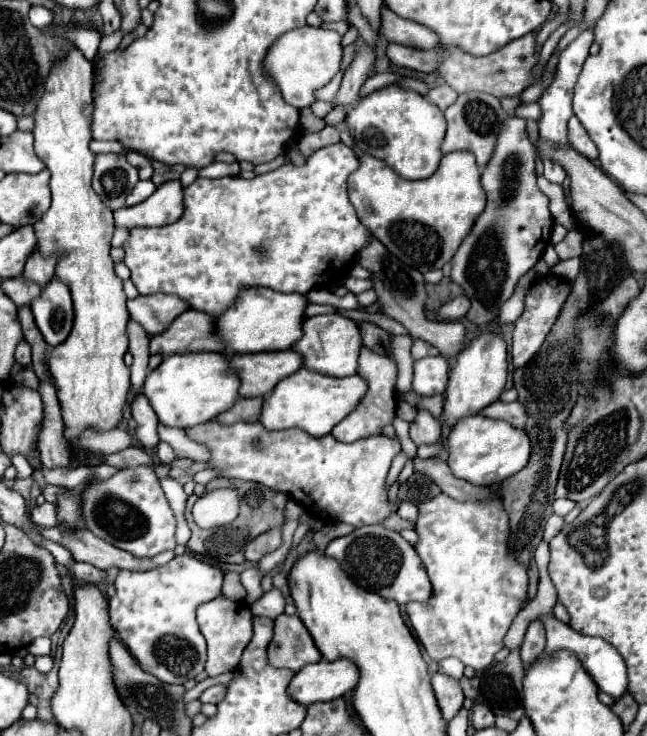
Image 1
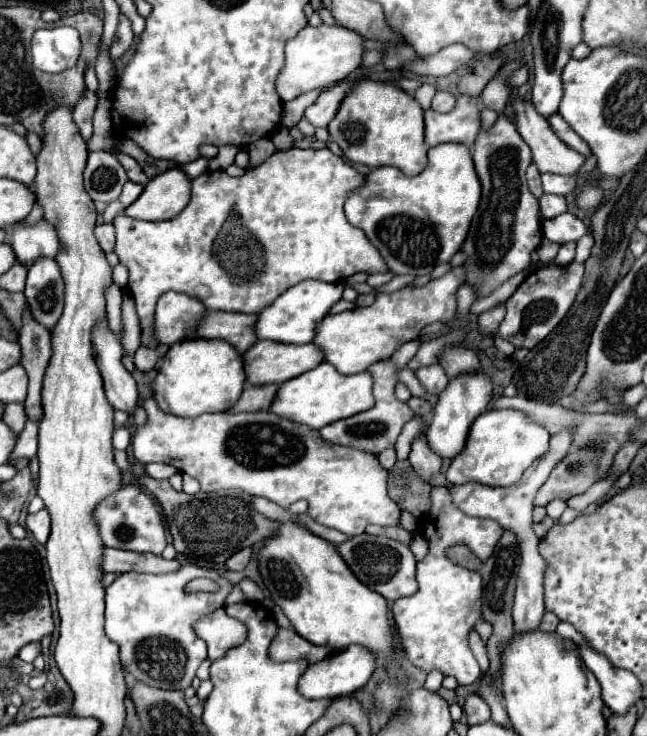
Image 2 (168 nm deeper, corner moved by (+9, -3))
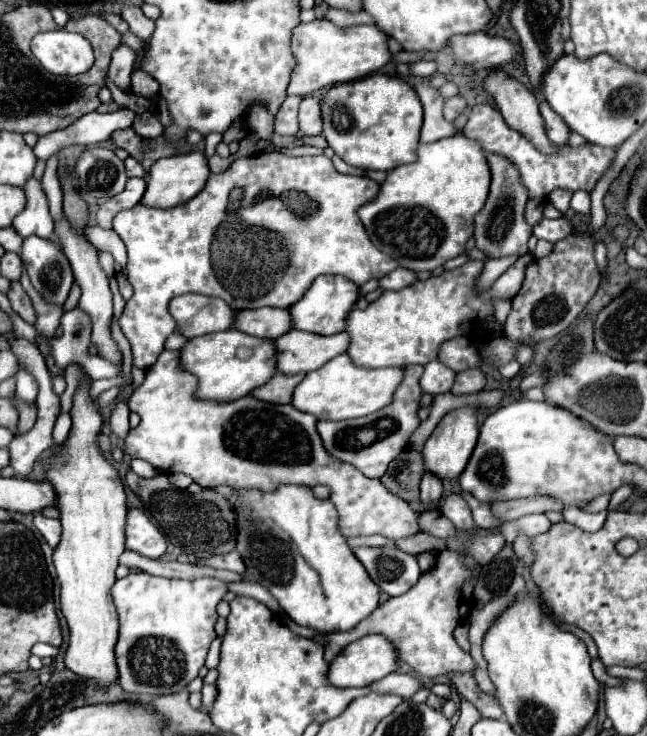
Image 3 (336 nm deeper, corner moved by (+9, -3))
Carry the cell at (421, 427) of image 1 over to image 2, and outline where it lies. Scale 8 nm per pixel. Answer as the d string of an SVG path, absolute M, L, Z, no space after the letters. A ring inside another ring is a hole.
M420 434L412 440L412 450L408 456L408 462L412 464L412 468L416 470L418 476L422 476L422 480L428 482L428 478L440 470L442 460L440 456L430 448L426 434Z

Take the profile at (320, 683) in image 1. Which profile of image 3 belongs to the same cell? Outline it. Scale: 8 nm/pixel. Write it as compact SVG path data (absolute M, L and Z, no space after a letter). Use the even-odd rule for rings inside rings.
M368 634L352 644L348 644L340 654L338 658L330 664L330 670L328 670L328 676L330 676L330 682L334 686L340 686L340 688L346 688L346 686L370 686L372 682L376 680L382 680L384 676L396 672L398 668L398 652L396 652L396 646L390 644L390 640L382 634Z

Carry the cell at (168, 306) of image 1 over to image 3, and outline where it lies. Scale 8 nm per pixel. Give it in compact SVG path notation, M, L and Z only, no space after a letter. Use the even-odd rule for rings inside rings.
M184 294L170 302L170 312L186 338L204 336L234 326L234 310L222 298Z

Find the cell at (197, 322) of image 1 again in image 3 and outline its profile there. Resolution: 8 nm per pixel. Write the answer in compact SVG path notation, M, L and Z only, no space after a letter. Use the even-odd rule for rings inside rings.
M258 308L236 312L236 330L242 330L258 338L278 338L292 328L292 318L288 310L282 308Z

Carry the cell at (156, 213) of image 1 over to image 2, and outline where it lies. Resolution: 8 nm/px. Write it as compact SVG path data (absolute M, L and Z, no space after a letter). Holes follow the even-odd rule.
M180 168L166 170L152 178L142 196L124 210L126 216L146 222L170 220L182 212L190 200L190 180Z

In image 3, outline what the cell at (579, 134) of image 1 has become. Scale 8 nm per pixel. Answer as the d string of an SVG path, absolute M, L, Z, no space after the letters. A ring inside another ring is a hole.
M540 102L540 114L544 118L546 136L550 138L550 142L554 142L554 144L566 144L568 142L568 132L570 132L570 128L566 126L566 122L546 102Z

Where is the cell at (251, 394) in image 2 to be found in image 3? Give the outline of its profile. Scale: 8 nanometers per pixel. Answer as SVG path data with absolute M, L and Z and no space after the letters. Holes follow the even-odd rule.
M278 372L268 384L252 390L252 396L266 400L266 402L274 402L274 404L290 404L292 402L292 394L294 388L304 380L304 374L282 374Z

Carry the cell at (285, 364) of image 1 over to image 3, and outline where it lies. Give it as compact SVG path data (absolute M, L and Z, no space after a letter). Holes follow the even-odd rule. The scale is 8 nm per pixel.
M290 330L286 336L276 340L278 370L286 374L314 372L334 356L348 350L350 336L346 332L334 336L318 336L302 330Z

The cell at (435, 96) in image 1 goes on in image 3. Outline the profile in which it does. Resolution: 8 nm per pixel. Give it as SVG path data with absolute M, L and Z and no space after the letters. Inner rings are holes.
M454 96L454 98L448 98L446 104L444 104L444 118L448 122L452 122L458 114L462 114L466 110L466 100L462 96Z

